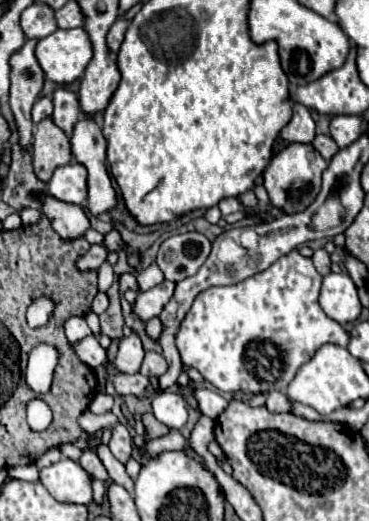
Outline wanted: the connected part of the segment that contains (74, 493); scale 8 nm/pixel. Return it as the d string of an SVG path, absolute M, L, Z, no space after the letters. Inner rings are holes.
M59 460L57 464L41 470L41 484L49 494L67 504L85 504L93 502L91 478L89 474L73 460Z

